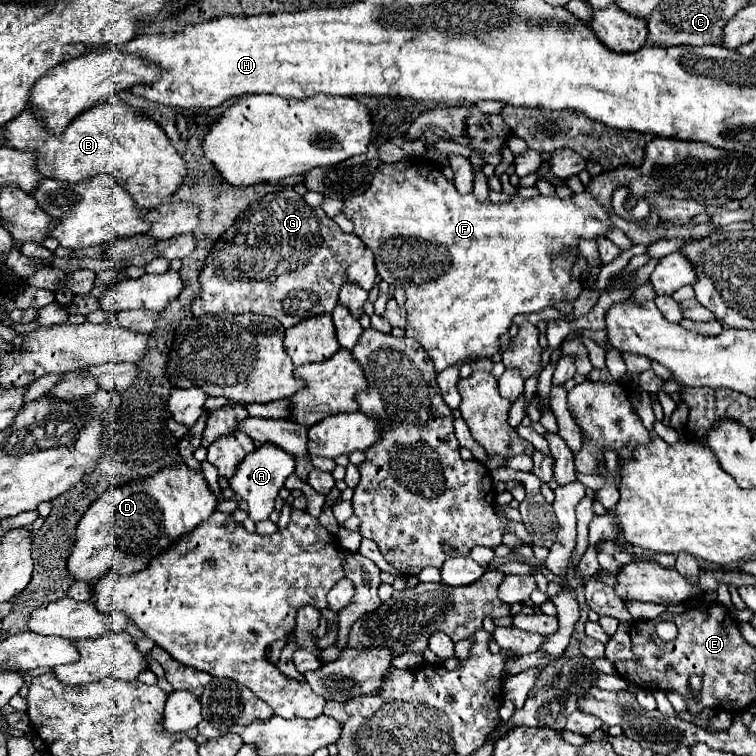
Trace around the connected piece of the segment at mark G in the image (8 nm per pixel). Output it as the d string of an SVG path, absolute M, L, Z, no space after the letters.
M292 187L274 191L252 203L238 215L236 223L224 231L208 253L200 271L200 295L192 301L196 317L204 313L260 313L278 319L284 327L292 327L304 319L332 313L336 307L338 291L344 283L356 283L364 291L374 287L376 265L374 255L364 247L362 239L344 233L322 207L310 207Z

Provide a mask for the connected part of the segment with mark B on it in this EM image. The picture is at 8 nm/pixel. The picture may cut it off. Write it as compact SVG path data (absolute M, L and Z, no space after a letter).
M98 103L92 109L80 113L62 135L50 135L42 125L36 113L32 111L22 111L16 119L6 123L4 127L4 137L6 141L20 151L28 151L36 155L36 169L44 177L54 177L60 181L68 183L78 183L78 181L88 181L98 173L108 173L116 183L120 183L124 189L128 189L132 201L140 209L152 209L158 207L166 201L166 197L174 195L186 179L186 163L178 155L178 151L170 145L166 133L158 127L156 121L148 119L144 113L134 111L132 105L124 103Z

